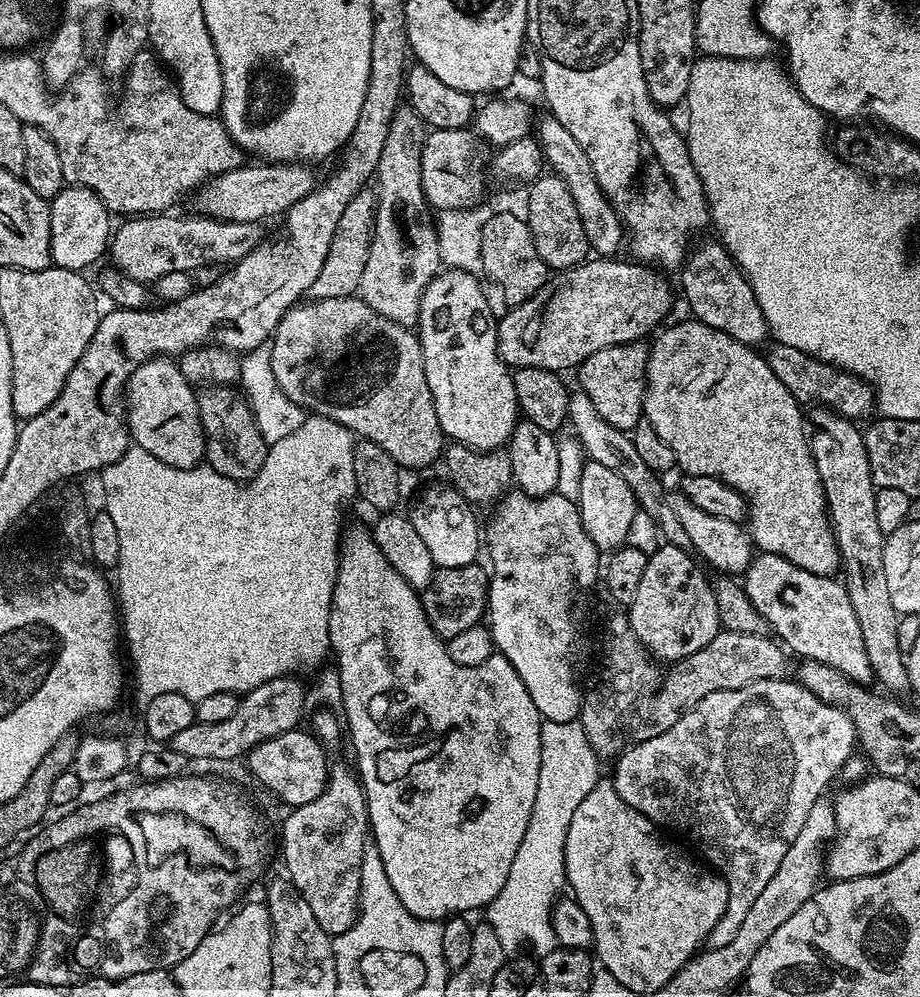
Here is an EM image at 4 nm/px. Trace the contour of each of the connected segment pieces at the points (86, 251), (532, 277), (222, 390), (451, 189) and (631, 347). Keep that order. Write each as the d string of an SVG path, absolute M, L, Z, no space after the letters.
M76 185L66 186L50 202L50 234L52 264L57 268L83 271L100 255L105 255L110 244L111 213L93 191Z
M514 213L494 215L482 228L481 236L483 275L505 292L509 305L521 304L523 300L537 295L540 287L550 280L550 270L542 258L538 258L538 246L534 246L534 238L528 229L528 221Z
M227 386L205 387L199 393L198 399L204 431L204 460L207 467L231 480L251 480L258 474L270 445L259 433L248 397L243 391Z
M471 127L431 129L422 146L422 190L433 209L470 208L481 203L484 192L484 172L489 171L490 156L484 153L486 144Z
M635 340L629 344L606 346L598 354L590 354L579 366L579 391L594 402L594 410L618 430L631 433L633 426L644 414L644 391L648 389L648 354L650 348L644 340Z

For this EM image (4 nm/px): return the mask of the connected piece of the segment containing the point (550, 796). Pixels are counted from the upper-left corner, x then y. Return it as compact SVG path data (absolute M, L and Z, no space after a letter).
M579 719L570 722L543 721L539 737L542 755L530 823L511 863L506 885L484 912L486 922L495 930L498 942L502 943L502 950L508 956L512 956L524 943L538 956L557 947L551 918L558 892L566 884L566 830L579 803L602 778L598 768L599 757L590 746Z

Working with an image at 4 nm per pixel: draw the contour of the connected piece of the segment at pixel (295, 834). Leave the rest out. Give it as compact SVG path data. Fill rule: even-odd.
M333 763L328 787L314 798L314 802L291 809L280 832L287 879L300 891L302 898L306 898L314 918L318 918L318 926L331 937L350 930L360 913L362 854L370 840L364 787L360 785L357 773L349 765L348 768Z

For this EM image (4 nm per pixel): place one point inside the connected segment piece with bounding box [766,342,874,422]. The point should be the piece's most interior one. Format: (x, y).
(814, 383)

